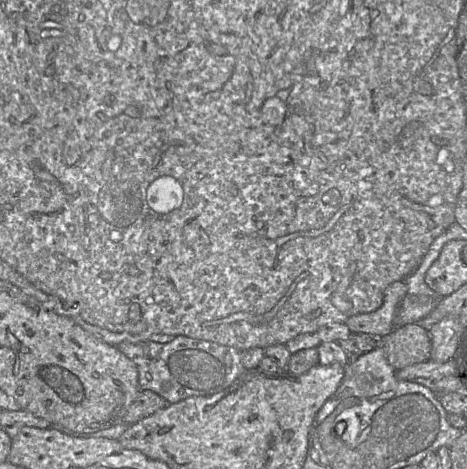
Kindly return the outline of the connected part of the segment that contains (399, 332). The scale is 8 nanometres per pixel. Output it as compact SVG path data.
M408 324L395 327L394 330L384 338L378 338L382 343L388 363L396 370L403 369L409 365L422 363L430 359L431 338L428 331L419 324Z

